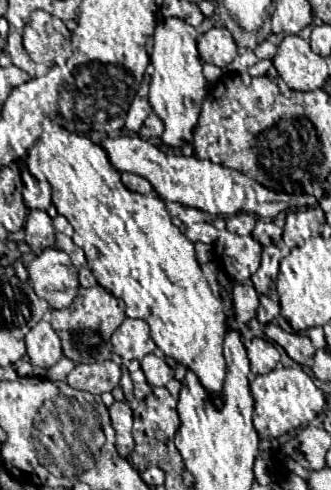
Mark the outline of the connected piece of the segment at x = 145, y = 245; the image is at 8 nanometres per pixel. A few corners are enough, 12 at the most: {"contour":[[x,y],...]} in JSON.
{"contour":[[43,119],[51,185],[97,283],[213,395],[223,299],[165,201]]}

